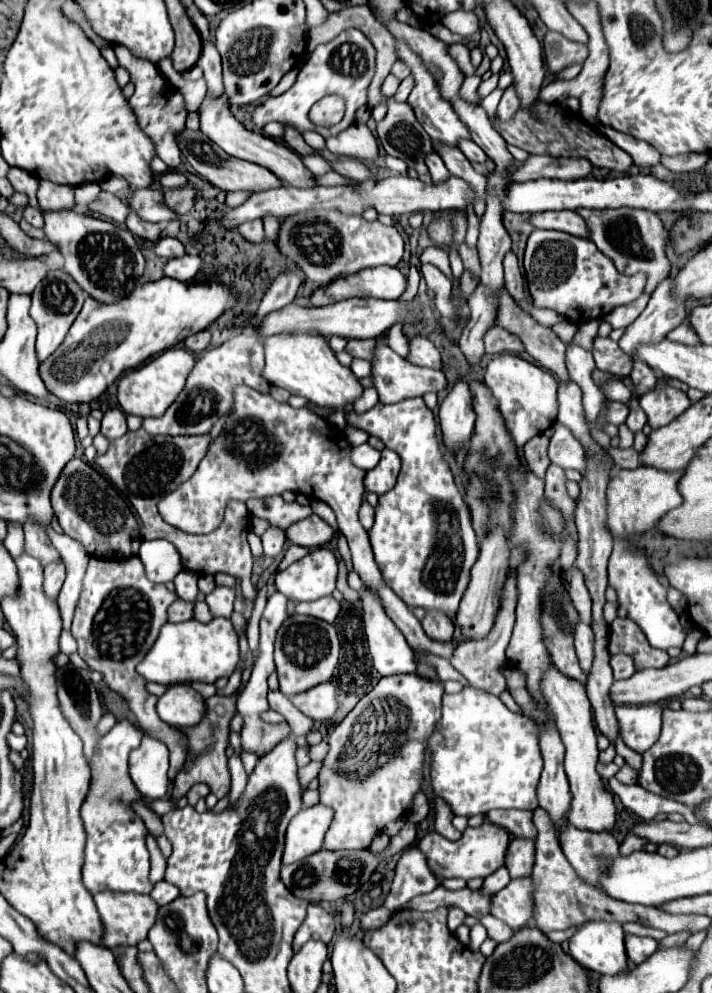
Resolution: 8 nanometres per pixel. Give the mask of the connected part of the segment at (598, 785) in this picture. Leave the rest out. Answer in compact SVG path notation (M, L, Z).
M551 663L543 673L539 691L545 699L545 705L551 709L555 717L561 741L565 745L565 773L571 783L571 795L573 795L569 823L575 825L577 829L591 831L591 833L611 831L615 827L615 803L613 803L613 795L605 789L601 777L595 771L599 749L597 749L597 733L591 717L591 703L587 699L585 685L581 685L581 681L565 677Z

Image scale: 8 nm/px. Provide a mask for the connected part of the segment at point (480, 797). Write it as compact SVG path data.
M463 687L463 691L443 695L443 715L429 737L431 753L431 785L439 797L443 797L455 815L473 817L491 809L535 809L537 807L537 783L543 769L543 757L539 749L539 729L525 715L509 711L499 697L475 687Z

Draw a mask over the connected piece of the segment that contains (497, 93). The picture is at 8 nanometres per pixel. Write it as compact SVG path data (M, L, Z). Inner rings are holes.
M496 88L492 93L490 93L487 97L485 97L482 102L481 106L487 110L487 116L489 117L489 121L491 125L495 124L495 116L496 116L496 110L498 107L498 103L500 102L500 99L502 97L503 91L499 88Z

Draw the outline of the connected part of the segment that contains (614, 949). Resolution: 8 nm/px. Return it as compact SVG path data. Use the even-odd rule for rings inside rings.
M609 921L585 923L569 941L571 957L595 973L621 973L627 969L623 927Z

